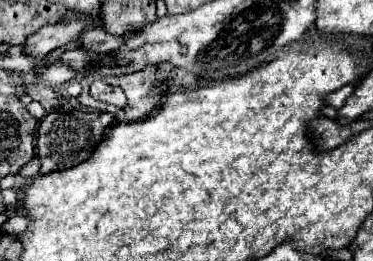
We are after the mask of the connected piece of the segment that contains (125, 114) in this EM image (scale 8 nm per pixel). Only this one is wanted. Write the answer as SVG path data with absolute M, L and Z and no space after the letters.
M148 67L142 73L136 75L128 75L128 77L118 77L118 85L124 89L128 103L122 109L116 107L106 107L102 103L96 103L90 93L88 93L88 83L84 85L84 93L78 97L80 103L92 107L92 109L100 109L100 111L110 111L114 113L114 117L118 121L134 121L134 117L144 117L148 115L156 103L158 103L158 85L156 85L156 69Z

